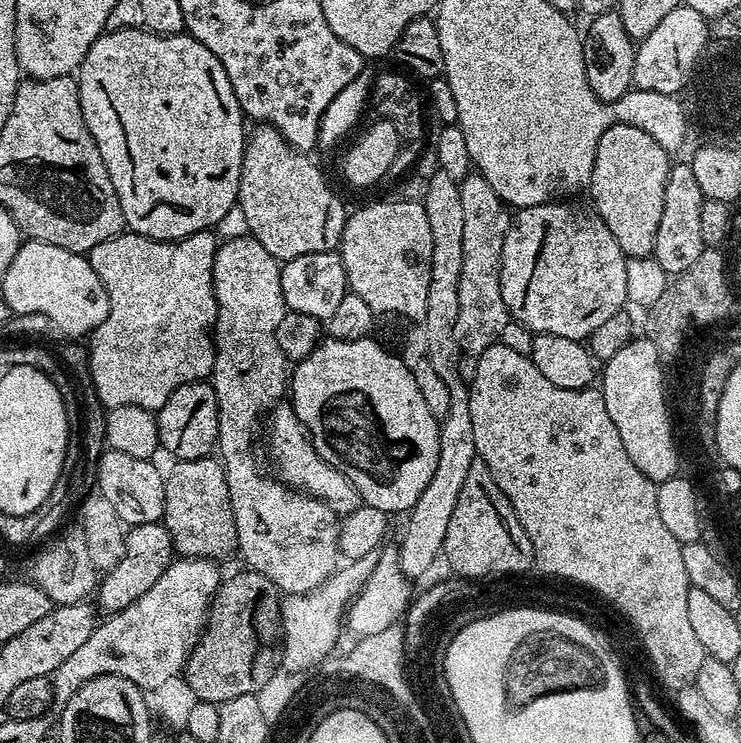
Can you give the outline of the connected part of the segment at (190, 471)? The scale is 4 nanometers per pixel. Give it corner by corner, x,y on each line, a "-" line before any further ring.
219,459
176,460
172,469
167,469
164,478
164,528
170,534
173,549
181,557
193,560
224,562
231,552
237,551
234,510
230,506
230,490
226,482
224,465

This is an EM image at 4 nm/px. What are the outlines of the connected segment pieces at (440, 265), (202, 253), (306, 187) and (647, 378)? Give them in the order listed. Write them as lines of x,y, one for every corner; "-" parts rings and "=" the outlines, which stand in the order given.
436,170
428,176
426,198
422,201
426,210
426,219
430,221
430,242
432,243
432,261
430,262
430,294
426,294
426,314
422,321
424,340
422,347
430,358
430,366
446,382
450,390
452,408
439,421
438,466
430,478
430,486
422,490
422,498
414,502
407,513
408,525
404,528
404,537
398,543
402,574
409,581
416,582
432,568
432,563
441,559
444,550
446,529
450,526
450,514
458,503
458,493
470,462
477,460
474,446
474,425
470,423
470,398
468,385
458,374
458,362
461,350
454,338
454,322
458,322
458,282
462,282
462,225
466,219
462,210
460,186
450,178
450,174
=
125,230
120,235
110,238
106,242
98,242
87,252
88,261
98,274
102,286
108,295
108,313
106,322
98,326
87,341
88,357
90,358
90,374
92,375
91,391
96,391
98,399
104,403
105,409
118,406
142,406
148,412
159,412
162,406
166,406
166,398
178,390
178,386
192,384
196,380
207,381
212,375
214,358
216,357
216,345
214,343
214,329
216,326
216,295
212,289
212,271
214,270
214,254
218,247
218,236
215,231
195,232
185,240
151,240
149,236
140,236
138,233
=
261,123
247,133
242,158
242,178
238,186
238,204
246,214
248,231
251,236
270,254
274,259
285,262
298,258
299,255
318,254
319,252
335,252
339,249
340,239
344,233
346,211
344,204
332,193
324,172
311,159
311,155
300,152
297,148
285,142
282,134
274,130
271,124
=
638,338
622,346
614,358
603,361
602,391
606,402
606,414
610,414
614,426
618,426
618,434
622,437
622,446
626,446
626,454
630,454
630,462
646,474
646,478
654,481
669,480
672,477
672,464
677,463
676,456
672,456
672,440
668,440
668,420
664,420
664,400
658,394
658,370
656,369
656,352
651,346
643,346

